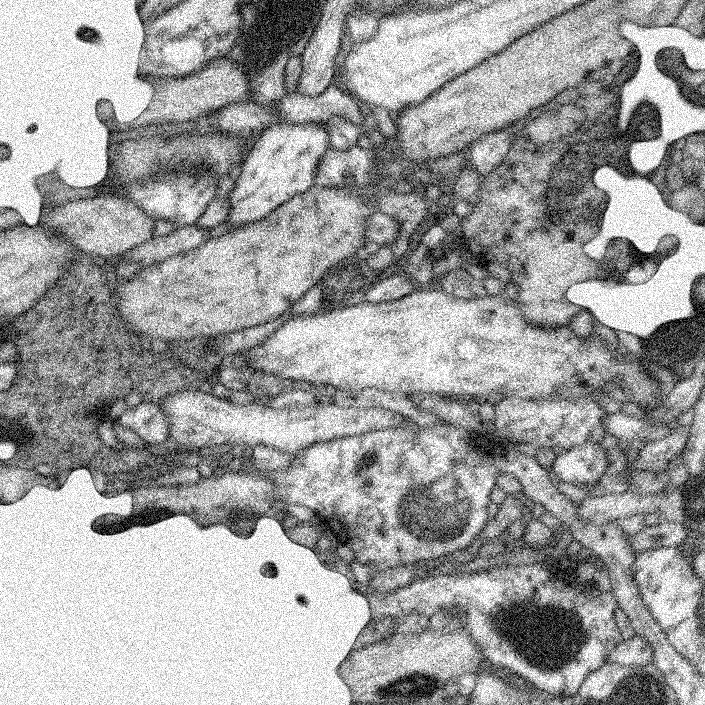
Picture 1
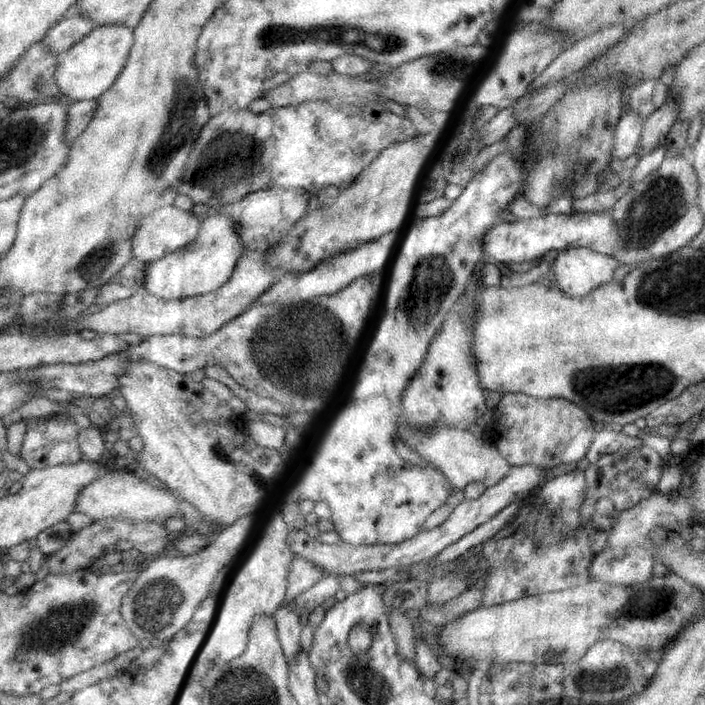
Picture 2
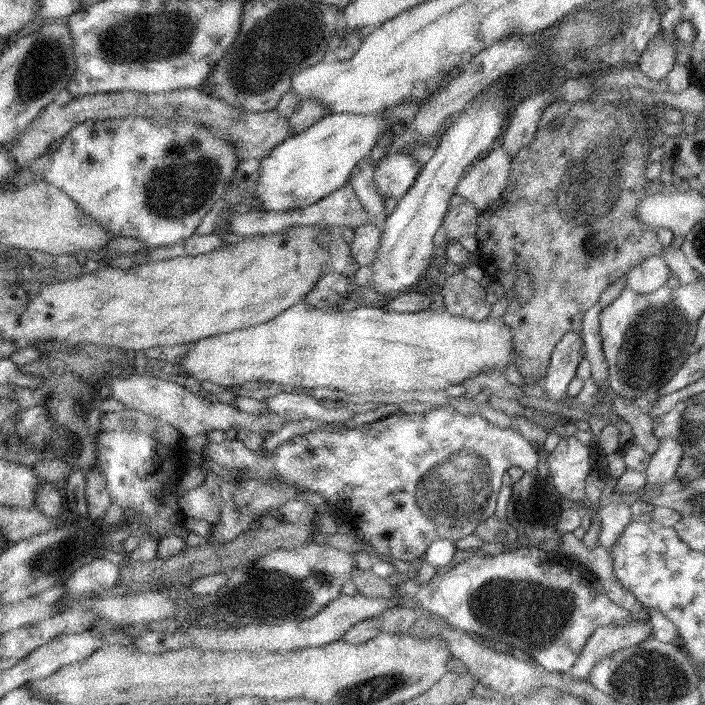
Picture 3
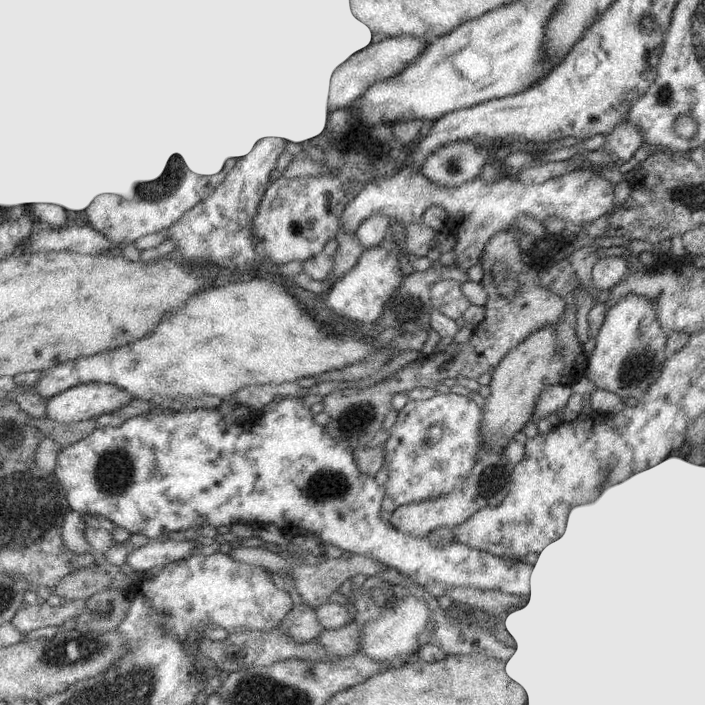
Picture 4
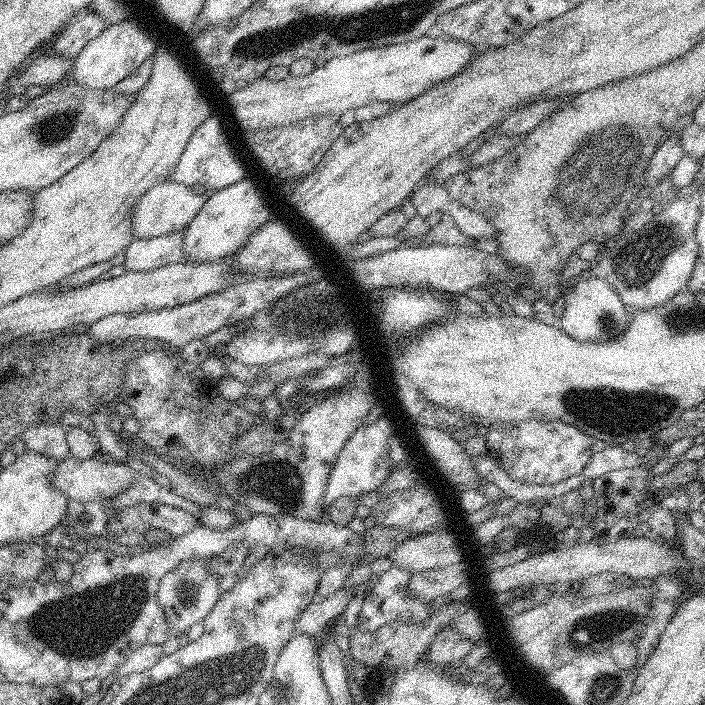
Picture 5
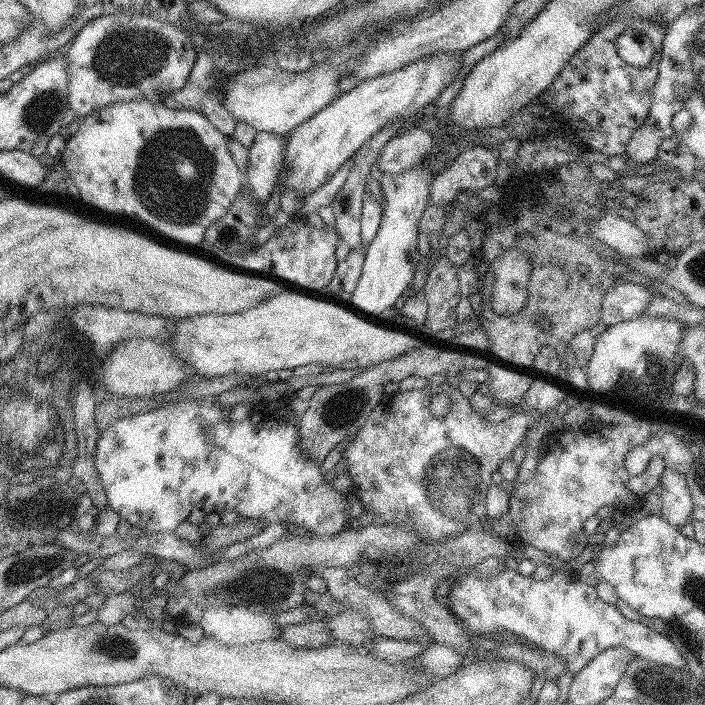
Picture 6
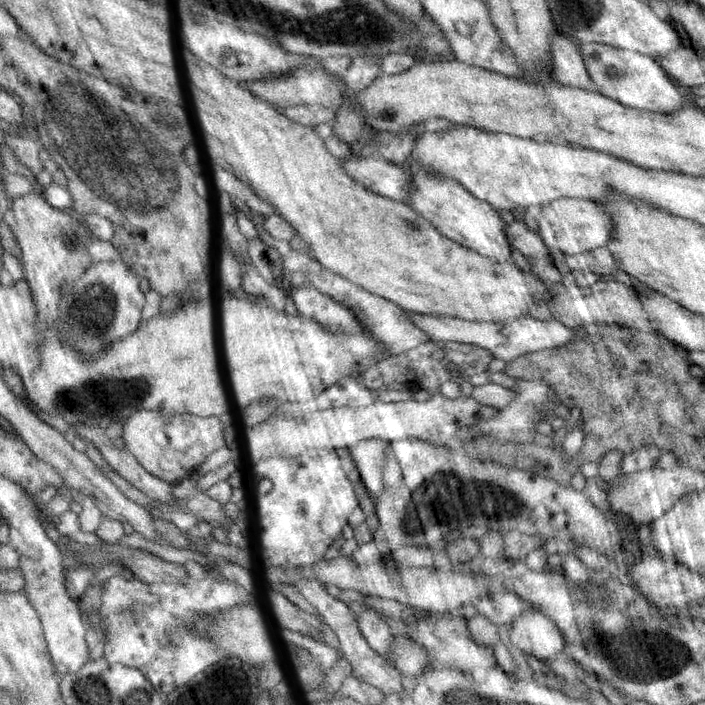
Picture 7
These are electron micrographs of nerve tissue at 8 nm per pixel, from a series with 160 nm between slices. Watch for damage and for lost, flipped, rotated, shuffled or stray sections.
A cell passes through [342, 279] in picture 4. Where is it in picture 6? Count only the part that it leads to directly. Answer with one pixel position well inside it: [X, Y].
[390, 265]

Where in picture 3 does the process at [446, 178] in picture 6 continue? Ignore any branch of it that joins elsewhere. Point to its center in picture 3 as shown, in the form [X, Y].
[484, 184]

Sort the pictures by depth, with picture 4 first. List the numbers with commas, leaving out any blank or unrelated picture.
4, 6, 3, 1, 7, 5, 2

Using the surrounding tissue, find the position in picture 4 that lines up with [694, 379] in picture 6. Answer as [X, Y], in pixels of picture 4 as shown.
[698, 337]

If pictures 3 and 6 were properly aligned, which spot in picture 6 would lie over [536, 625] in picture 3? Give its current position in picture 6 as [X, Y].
[549, 637]

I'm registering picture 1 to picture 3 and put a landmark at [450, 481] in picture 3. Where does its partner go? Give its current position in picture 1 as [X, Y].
[435, 491]

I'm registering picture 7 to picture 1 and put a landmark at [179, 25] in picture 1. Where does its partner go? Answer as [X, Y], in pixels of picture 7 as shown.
[516, 36]

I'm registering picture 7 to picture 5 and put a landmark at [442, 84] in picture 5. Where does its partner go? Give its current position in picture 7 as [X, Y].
[227, 89]

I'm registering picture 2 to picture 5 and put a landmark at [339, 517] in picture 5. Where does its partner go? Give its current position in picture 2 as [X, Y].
[290, 521]

